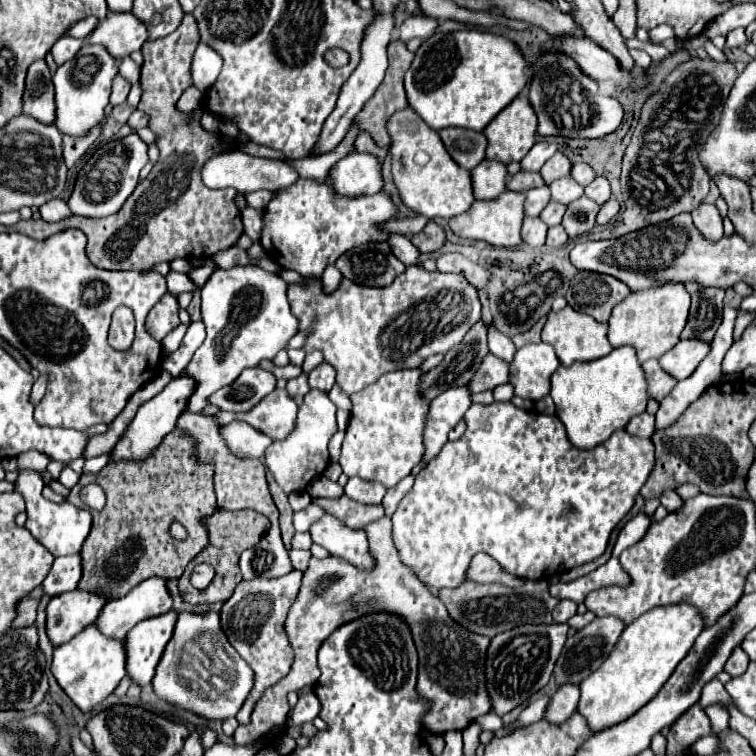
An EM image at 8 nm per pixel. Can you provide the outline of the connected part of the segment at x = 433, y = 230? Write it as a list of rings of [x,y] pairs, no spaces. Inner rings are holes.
[[[433,220],[427,222],[427,226],[419,232],[419,234],[411,234],[409,240],[421,250],[421,252],[429,252],[429,250],[435,250],[443,244],[445,240],[445,232],[441,226],[437,226]]]

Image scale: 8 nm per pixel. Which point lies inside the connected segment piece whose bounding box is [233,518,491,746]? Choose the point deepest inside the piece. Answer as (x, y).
(451, 679)

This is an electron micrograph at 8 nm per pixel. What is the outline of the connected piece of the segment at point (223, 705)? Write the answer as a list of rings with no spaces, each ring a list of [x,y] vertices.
[[[183,612],[177,618],[173,636],[167,642],[167,648],[157,664],[151,684],[153,684],[155,696],[165,700],[171,706],[177,706],[181,710],[187,710],[187,712],[207,718],[207,720],[227,720],[239,712],[245,698],[249,696],[249,692],[255,684],[255,672],[251,670],[251,666],[247,666],[247,662],[229,644],[227,636],[223,634],[223,630],[219,626],[219,612],[207,612],[203,616]]]

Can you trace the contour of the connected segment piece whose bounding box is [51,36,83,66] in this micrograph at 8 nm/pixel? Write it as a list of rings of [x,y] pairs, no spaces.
[[[63,36],[55,42],[55,46],[51,48],[51,54],[53,54],[55,62],[61,66],[63,62],[67,62],[67,58],[73,58],[75,50],[79,50],[81,44],[83,44],[83,40],[77,40],[73,36]]]

